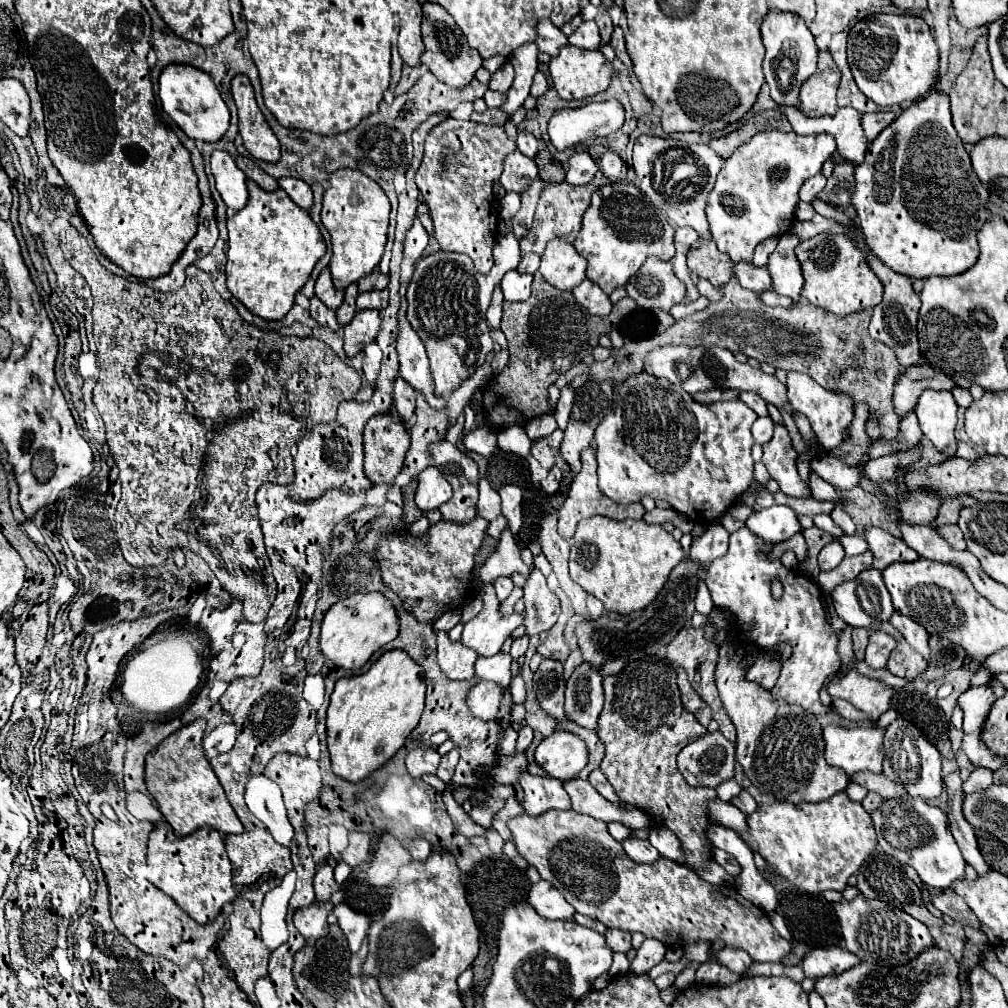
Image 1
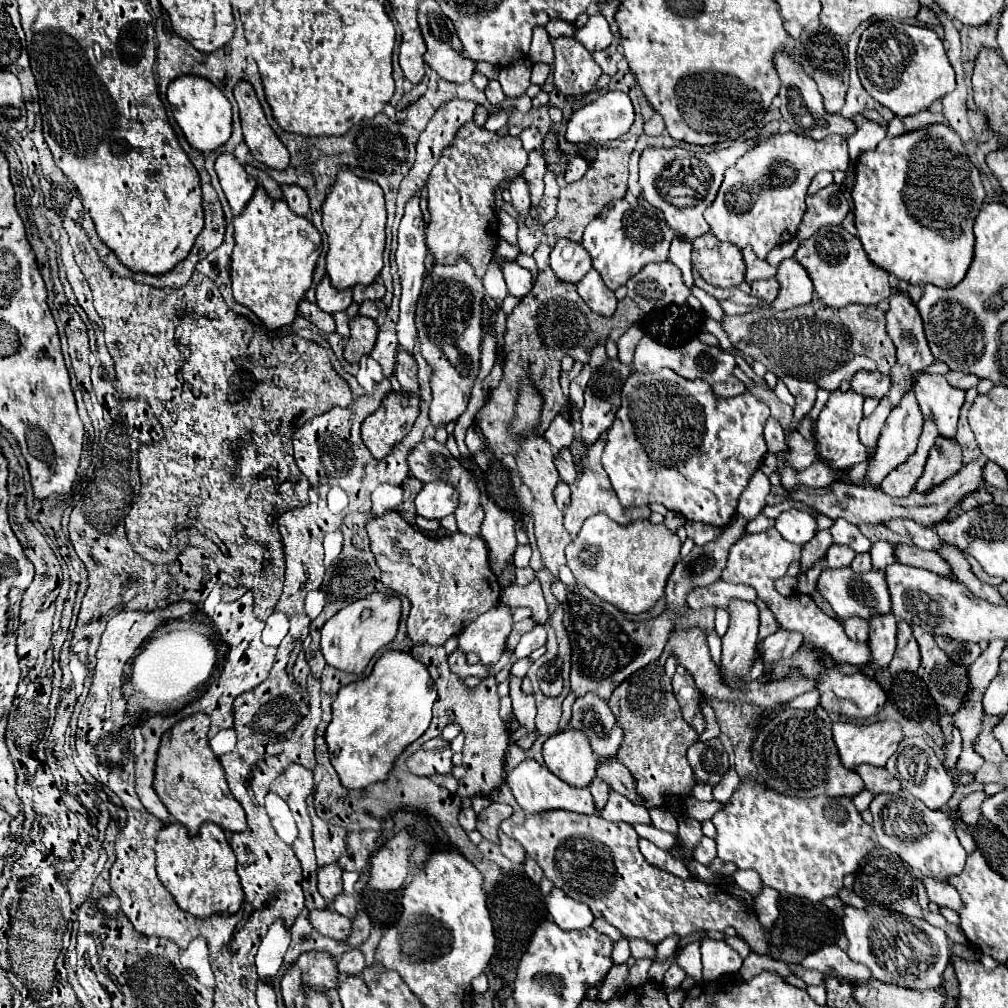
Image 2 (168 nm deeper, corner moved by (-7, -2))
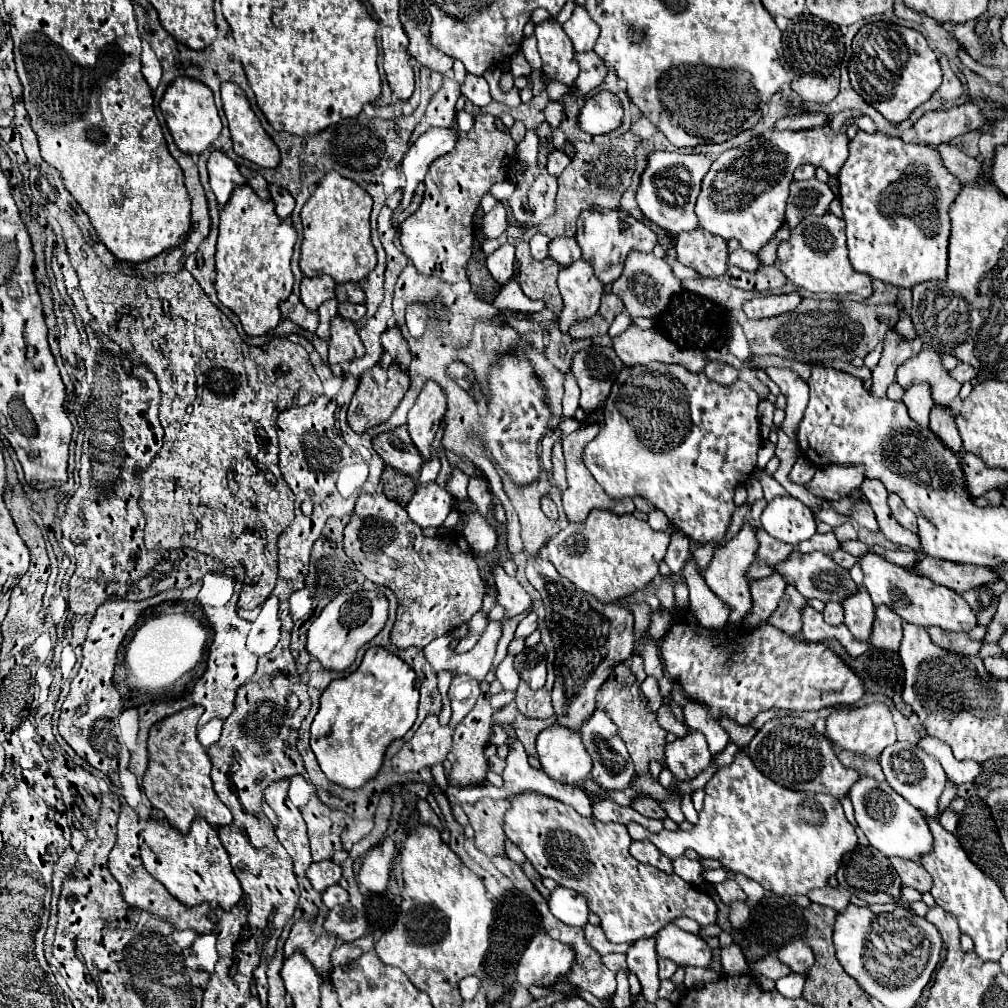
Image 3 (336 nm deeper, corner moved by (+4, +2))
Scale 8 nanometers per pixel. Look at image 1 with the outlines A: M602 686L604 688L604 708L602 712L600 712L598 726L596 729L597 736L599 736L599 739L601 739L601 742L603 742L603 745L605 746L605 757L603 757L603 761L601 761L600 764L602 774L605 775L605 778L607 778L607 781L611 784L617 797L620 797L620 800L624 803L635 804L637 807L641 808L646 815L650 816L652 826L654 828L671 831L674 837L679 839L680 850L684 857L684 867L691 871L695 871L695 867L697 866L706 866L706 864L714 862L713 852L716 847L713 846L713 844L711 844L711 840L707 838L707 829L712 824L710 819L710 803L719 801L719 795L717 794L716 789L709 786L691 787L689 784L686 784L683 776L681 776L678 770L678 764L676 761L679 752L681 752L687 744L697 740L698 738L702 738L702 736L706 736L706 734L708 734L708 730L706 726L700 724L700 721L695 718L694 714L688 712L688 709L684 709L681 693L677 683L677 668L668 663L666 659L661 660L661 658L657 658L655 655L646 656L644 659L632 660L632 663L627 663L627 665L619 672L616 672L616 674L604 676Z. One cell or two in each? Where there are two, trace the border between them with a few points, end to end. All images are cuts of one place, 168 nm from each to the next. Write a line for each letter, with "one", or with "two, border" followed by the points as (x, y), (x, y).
A: one

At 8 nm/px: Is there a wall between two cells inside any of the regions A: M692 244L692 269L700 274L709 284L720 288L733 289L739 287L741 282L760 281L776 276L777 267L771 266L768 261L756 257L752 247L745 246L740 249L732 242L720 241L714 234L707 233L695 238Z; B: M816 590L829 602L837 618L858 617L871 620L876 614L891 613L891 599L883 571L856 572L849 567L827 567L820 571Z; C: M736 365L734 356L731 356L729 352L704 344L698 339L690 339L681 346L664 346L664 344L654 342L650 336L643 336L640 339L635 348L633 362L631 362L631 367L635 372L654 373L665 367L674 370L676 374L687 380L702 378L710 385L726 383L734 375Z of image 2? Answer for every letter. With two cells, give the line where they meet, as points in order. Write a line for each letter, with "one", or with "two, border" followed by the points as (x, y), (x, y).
A: two, border (741, 249), (745, 268), (745, 280)
B: one
C: one

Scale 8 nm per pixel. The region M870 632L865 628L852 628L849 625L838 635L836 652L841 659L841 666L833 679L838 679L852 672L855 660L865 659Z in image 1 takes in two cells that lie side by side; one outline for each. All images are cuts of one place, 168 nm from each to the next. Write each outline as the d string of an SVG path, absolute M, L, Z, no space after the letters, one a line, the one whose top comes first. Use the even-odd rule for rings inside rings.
M847 625L845 631L841 632L838 635L838 643L836 652L841 659L841 666L836 672L833 679L838 679L843 676L846 676L847 673L852 672L853 666L855 666L855 655L854 655L854 647L853 647L853 639L852 639L852 631L854 628Z
M854 628L852 631L854 655L859 662L865 659L869 636L870 632L865 628Z

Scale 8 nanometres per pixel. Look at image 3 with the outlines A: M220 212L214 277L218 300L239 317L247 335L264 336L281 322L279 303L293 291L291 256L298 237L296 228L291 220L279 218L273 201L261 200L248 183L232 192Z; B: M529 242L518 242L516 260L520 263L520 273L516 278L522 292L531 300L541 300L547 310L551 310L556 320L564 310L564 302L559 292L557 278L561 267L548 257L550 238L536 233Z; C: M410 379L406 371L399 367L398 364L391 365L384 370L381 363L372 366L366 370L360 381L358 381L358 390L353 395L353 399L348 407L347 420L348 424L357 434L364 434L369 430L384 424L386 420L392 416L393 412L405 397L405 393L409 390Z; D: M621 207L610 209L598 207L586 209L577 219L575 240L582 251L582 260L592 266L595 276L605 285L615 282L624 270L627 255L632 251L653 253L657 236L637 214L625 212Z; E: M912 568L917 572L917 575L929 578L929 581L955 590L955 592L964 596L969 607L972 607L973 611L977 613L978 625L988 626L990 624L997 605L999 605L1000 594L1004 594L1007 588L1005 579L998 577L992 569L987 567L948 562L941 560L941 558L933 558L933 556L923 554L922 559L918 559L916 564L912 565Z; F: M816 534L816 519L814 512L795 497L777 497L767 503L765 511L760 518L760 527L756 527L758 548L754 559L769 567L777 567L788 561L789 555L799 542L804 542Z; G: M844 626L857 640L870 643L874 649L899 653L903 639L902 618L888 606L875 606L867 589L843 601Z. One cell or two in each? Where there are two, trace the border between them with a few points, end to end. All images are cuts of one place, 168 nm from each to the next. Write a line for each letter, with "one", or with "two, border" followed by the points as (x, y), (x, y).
A: one
B: two, border (528, 242), (529, 252), (532, 257), (538, 260), (547, 257)
C: one
D: one
E: two, border (998, 579), (975, 585), (961, 594)
F: two, border (760, 527), (774, 537), (786, 541), (794, 547)
G: two, border (876, 606), (874, 610), (875, 617), (872, 622), (872, 632), (869, 638), (870, 642)

